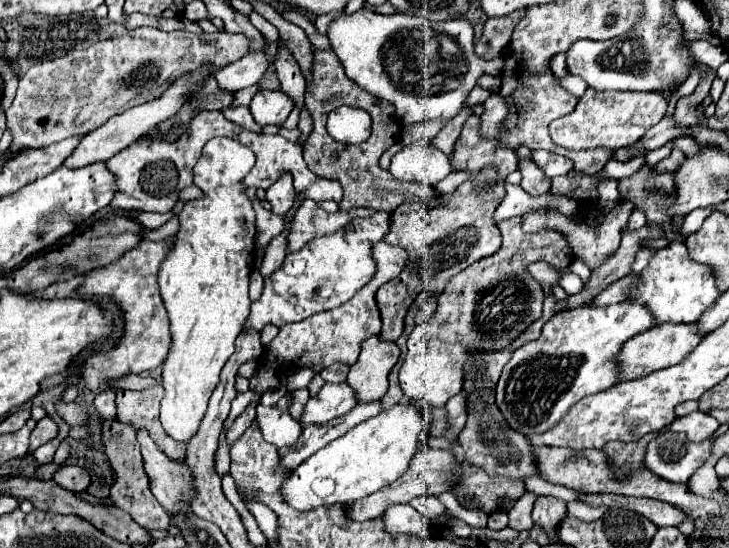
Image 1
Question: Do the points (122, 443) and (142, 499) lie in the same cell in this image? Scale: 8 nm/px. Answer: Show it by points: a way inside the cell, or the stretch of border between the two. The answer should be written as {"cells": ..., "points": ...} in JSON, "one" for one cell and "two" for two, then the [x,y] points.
{"cells":"one","points":[[140,498]]}

